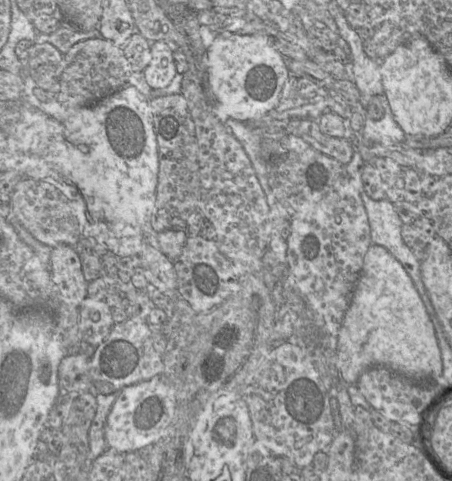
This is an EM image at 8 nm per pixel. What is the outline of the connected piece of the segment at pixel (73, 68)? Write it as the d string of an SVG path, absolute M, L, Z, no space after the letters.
M104 38L81 41L64 54L60 89L54 97L65 108L90 106L129 85L131 73L122 47Z

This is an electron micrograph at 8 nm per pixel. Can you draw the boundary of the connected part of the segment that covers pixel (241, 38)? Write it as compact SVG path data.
M221 33L207 49L207 73L205 74L205 96L209 102L209 92L218 109L226 116L240 122L256 121L273 112L290 76L287 60L271 45L264 34Z

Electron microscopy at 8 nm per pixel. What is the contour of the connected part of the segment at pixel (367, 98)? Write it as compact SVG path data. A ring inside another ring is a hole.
M343 12L337 13L335 23L340 36L346 41L352 52L353 81L359 90L360 102L361 106L363 106L365 116L364 127L359 134L360 140L363 143L380 144L382 146L404 144L406 134L396 123L388 99L384 93L380 63L367 56L363 49L363 41L356 30L349 26Z

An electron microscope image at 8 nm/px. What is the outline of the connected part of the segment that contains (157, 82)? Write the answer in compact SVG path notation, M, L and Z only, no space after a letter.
M165 41L151 42L151 61L143 71L143 77L151 89L166 88L176 76L174 49Z

